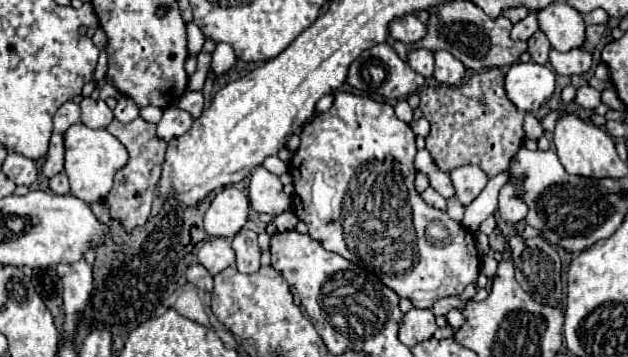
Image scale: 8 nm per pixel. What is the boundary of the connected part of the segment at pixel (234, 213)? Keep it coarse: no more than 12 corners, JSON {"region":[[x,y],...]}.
{"region":[[224,187],[204,213],[204,231],[232,239],[244,227],[248,197]]}

